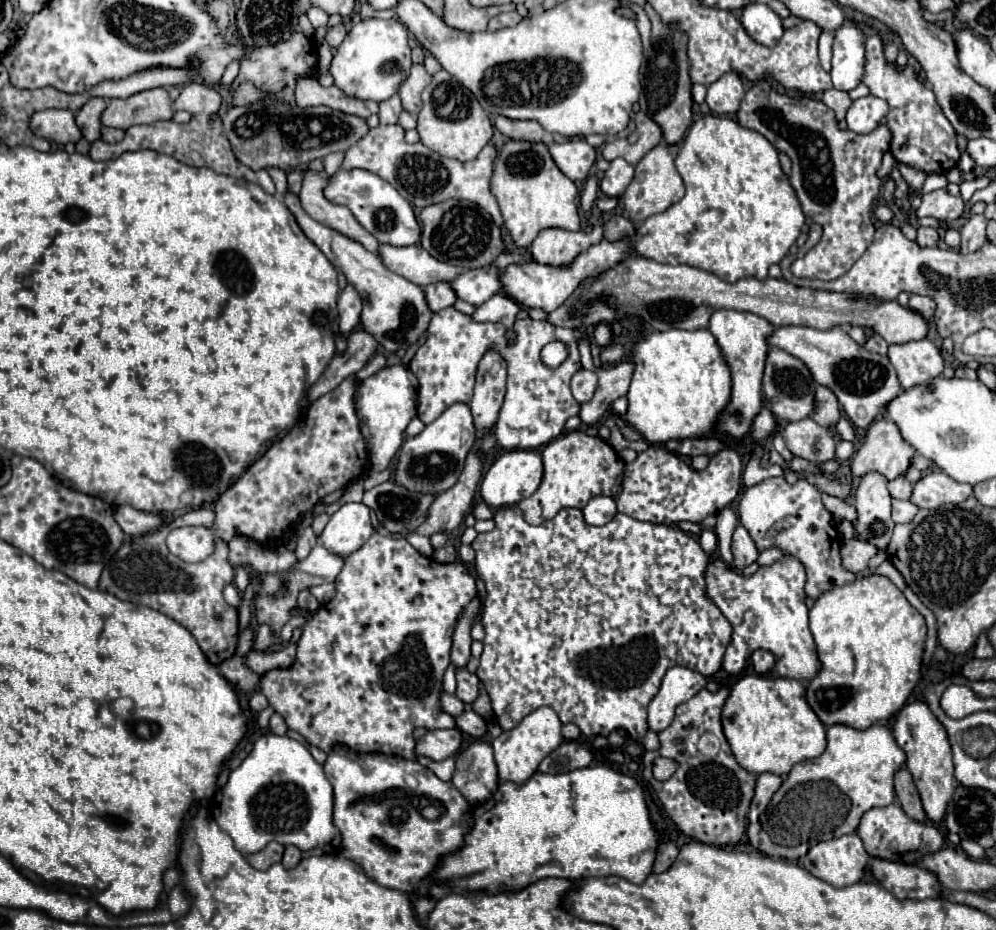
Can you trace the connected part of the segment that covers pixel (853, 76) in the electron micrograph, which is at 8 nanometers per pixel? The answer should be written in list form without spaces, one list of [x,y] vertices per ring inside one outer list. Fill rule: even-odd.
[[[844,20],[834,32],[830,76],[836,90],[850,92],[862,82],[866,66],[864,40],[864,32],[854,20]]]

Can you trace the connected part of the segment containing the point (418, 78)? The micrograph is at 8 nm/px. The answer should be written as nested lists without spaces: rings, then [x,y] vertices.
[[[414,64],[412,66],[410,76],[404,80],[404,84],[400,86],[400,92],[398,92],[406,112],[410,112],[410,114],[418,114],[420,112],[420,108],[422,108],[420,94],[430,84],[430,80],[432,80],[432,76],[424,70],[422,64]]]

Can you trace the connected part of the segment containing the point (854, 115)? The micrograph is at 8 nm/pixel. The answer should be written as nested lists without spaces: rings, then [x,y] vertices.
[[[866,96],[866,98],[854,100],[846,114],[848,130],[856,132],[856,134],[870,134],[872,130],[878,128],[880,120],[886,116],[886,112],[888,112],[888,104],[882,98]]]

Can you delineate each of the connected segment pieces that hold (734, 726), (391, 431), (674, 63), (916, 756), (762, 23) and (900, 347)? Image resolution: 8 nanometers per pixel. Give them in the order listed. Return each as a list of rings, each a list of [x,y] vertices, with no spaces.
[[[744,676],[732,684],[720,720],[732,754],[746,772],[786,776],[794,764],[824,752],[826,728],[806,704],[804,690],[804,682],[794,678]]]
[[[402,364],[386,366],[376,374],[372,374],[370,378],[358,382],[356,386],[354,404],[360,420],[360,430],[366,440],[370,464],[378,472],[388,468],[390,460],[402,446],[402,436],[408,422],[416,416],[416,390],[418,390],[416,376]]]
[[[650,4],[644,6],[650,22],[652,22],[652,50],[648,54],[648,60],[642,64],[640,78],[642,78],[642,92],[640,94],[640,110],[650,116],[660,128],[662,128],[662,138],[666,140],[668,146],[678,144],[688,126],[692,124],[692,96],[690,96],[690,76],[688,76],[688,56],[686,56],[686,34],[672,28],[664,26],[660,16],[650,8]]]
[[[912,702],[906,704],[898,714],[894,724],[894,738],[906,754],[906,768],[910,770],[914,784],[920,792],[922,806],[926,810],[928,820],[940,822],[946,814],[946,806],[954,792],[952,750],[944,726],[936,720],[936,716],[930,712],[930,708],[924,702]]]
[[[750,2],[742,8],[742,26],[750,38],[754,38],[762,46],[774,46],[782,34],[782,18],[766,4]]]
[[[928,338],[906,344],[892,344],[888,358],[896,368],[902,390],[928,384],[944,370],[944,358],[936,344]]]

